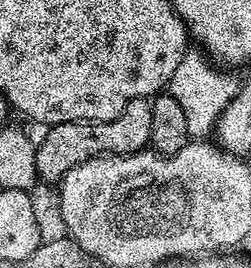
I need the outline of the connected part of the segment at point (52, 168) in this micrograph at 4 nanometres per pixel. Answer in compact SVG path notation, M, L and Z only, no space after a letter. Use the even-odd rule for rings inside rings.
M135 98L122 108L122 112L109 122L63 122L49 126L43 131L44 139L39 139L36 147L36 172L52 184L59 183L65 172L81 166L86 160L97 158L100 154L133 154L145 149L150 143L151 101Z

